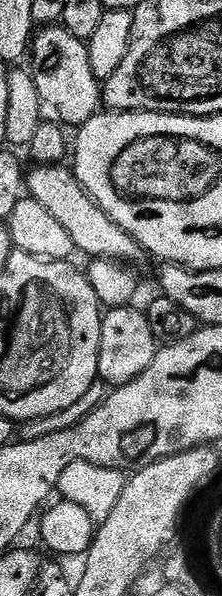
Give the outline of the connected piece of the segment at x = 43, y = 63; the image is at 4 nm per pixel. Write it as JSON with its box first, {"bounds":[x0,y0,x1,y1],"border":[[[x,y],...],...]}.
{"bounds":[31,25,103,129],"border":[[[54,25],[38,30],[31,39],[31,55],[33,51],[33,64],[31,70],[35,89],[39,89],[39,97],[46,108],[54,111],[56,118],[60,120],[66,128],[79,129],[88,119],[92,119],[98,114],[103,103],[103,87],[95,77],[91,69],[91,57],[89,56],[89,44],[84,39],[75,37],[66,28]]]}

